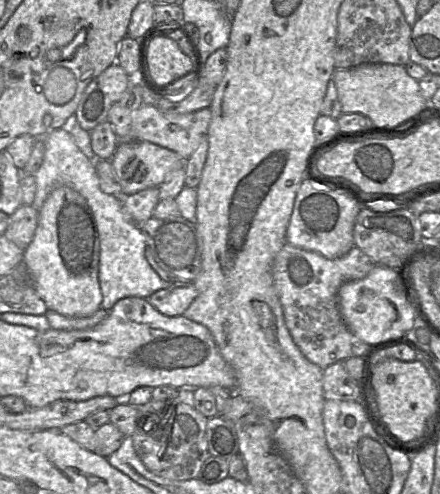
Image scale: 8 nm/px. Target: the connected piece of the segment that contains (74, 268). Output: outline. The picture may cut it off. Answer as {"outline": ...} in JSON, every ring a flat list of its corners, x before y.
{"outline":[[67,186,55,188,38,211,37,228,31,243,24,250,22,260,47,309,72,318,88,317,98,311,103,298,98,279,99,258,99,233,93,212,87,201,77,191]]}

